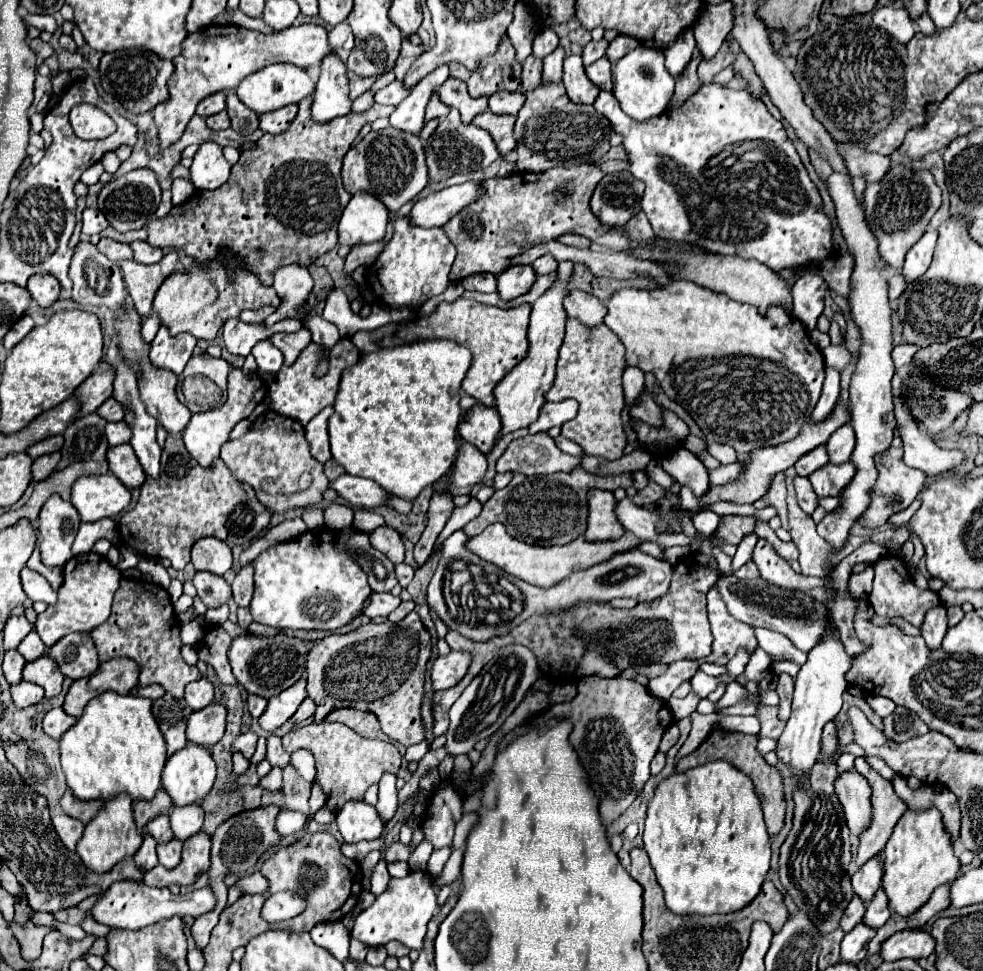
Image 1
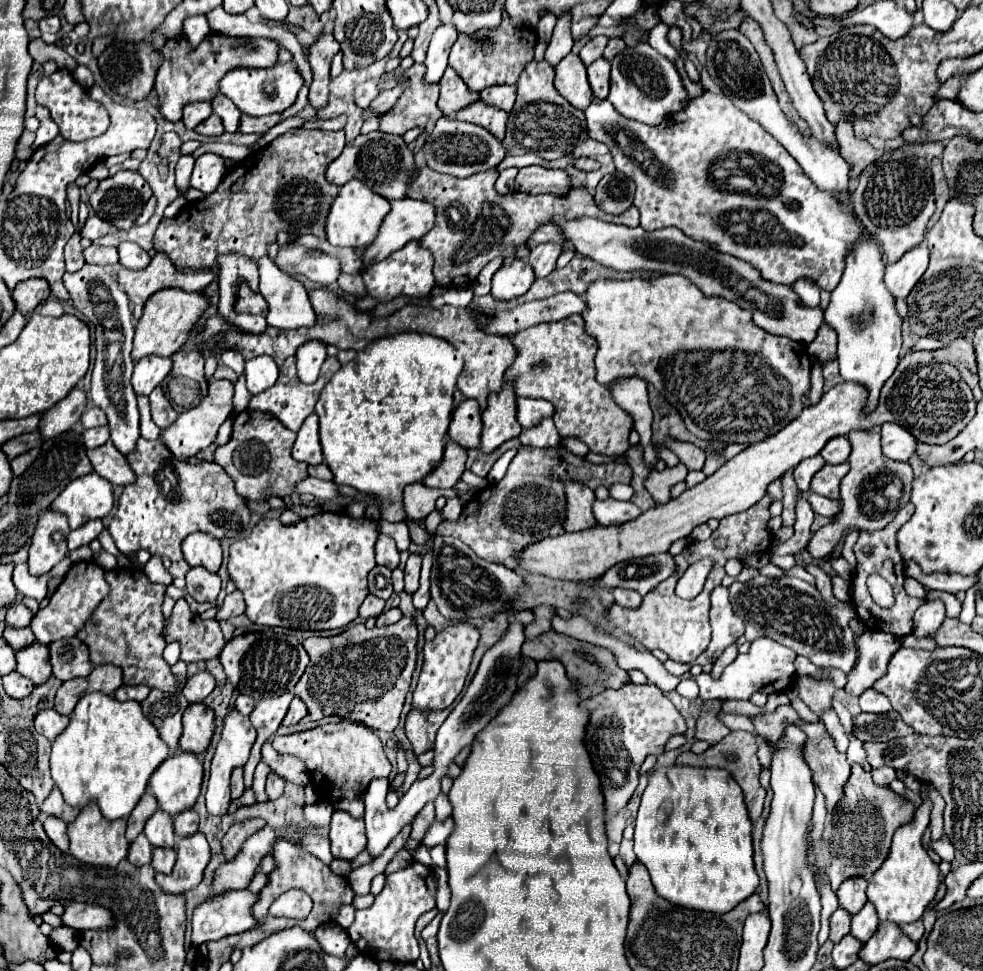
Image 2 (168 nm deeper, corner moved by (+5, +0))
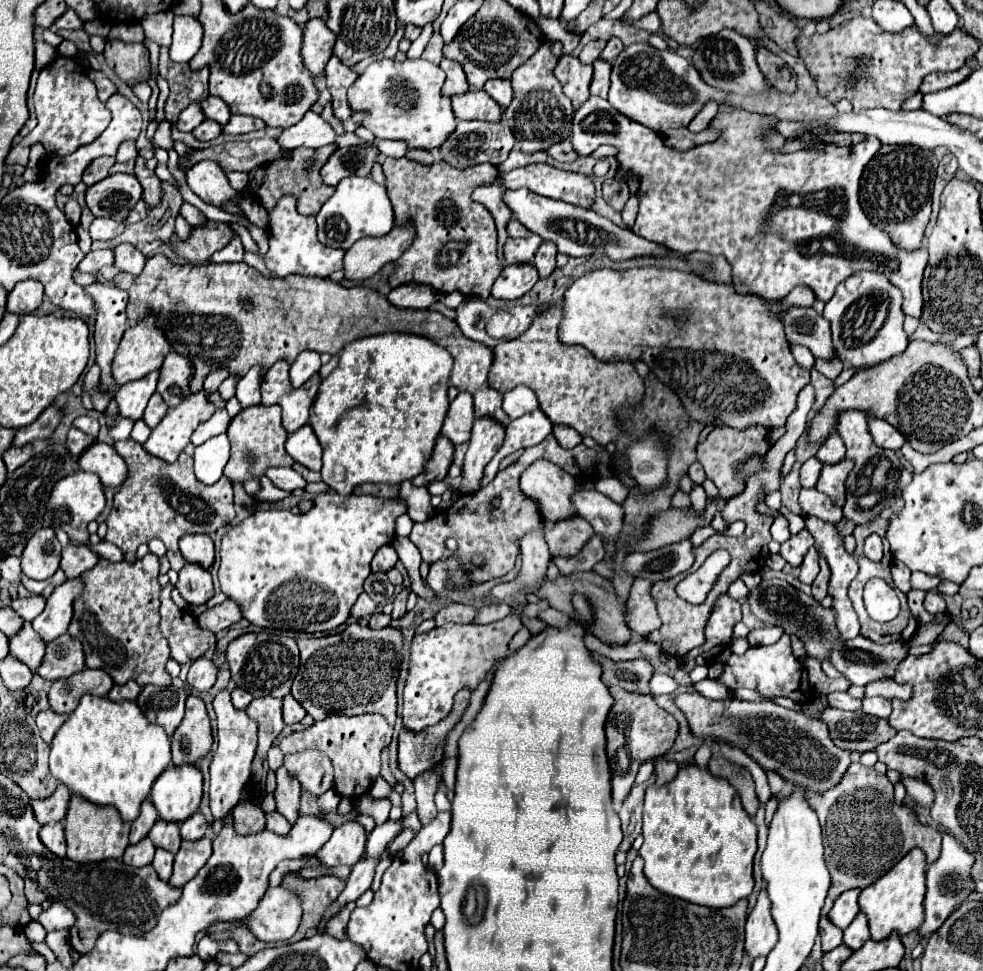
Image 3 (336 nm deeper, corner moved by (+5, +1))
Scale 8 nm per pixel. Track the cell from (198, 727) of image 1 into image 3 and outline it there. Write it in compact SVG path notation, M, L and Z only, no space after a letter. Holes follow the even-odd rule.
M188 695L186 715L172 735L172 763L198 763L212 747L210 719L200 697Z

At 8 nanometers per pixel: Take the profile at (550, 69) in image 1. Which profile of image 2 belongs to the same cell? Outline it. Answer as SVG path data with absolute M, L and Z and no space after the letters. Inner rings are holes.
M564 12L560 18L558 18L558 24L554 28L554 34L552 34L552 40L548 44L548 50L546 50L546 60L556 66L566 54L570 54L572 50L572 44L574 44L574 38L570 34L570 22L572 20L572 14L570 12Z

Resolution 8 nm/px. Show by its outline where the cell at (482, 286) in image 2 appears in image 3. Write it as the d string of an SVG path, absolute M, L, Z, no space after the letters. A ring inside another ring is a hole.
M502 181L500 183L490 183L490 185L482 185L478 187L472 195L478 203L490 207L490 213L494 215L494 221L496 221L496 229L498 229L498 259L502 261L502 245L506 243L508 239L508 233L506 233L506 223L510 221L512 217L512 211L510 207L506 205L504 201L504 195L506 195L506 187L502 187Z

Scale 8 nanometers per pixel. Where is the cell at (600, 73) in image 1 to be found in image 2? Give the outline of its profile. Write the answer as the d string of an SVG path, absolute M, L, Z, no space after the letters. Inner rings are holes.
M598 58L594 64L588 66L588 80L592 86L594 96L606 98L608 96L608 82L610 82L610 62Z

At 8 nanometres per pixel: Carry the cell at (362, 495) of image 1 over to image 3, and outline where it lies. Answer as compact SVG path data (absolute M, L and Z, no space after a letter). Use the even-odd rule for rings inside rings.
M274 467L274 469L268 469L266 471L266 477L280 489L292 493L296 489L304 489L306 487L306 481L302 479L302 475L298 475L294 469L290 467Z

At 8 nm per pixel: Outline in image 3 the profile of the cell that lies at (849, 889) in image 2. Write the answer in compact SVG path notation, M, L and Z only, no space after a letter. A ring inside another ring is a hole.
M850 889L850 891L844 891L844 893L834 901L834 907L830 909L828 917L830 917L832 923L838 925L840 929L846 929L846 927L854 921L854 917L860 913L858 895L860 895L860 889Z

